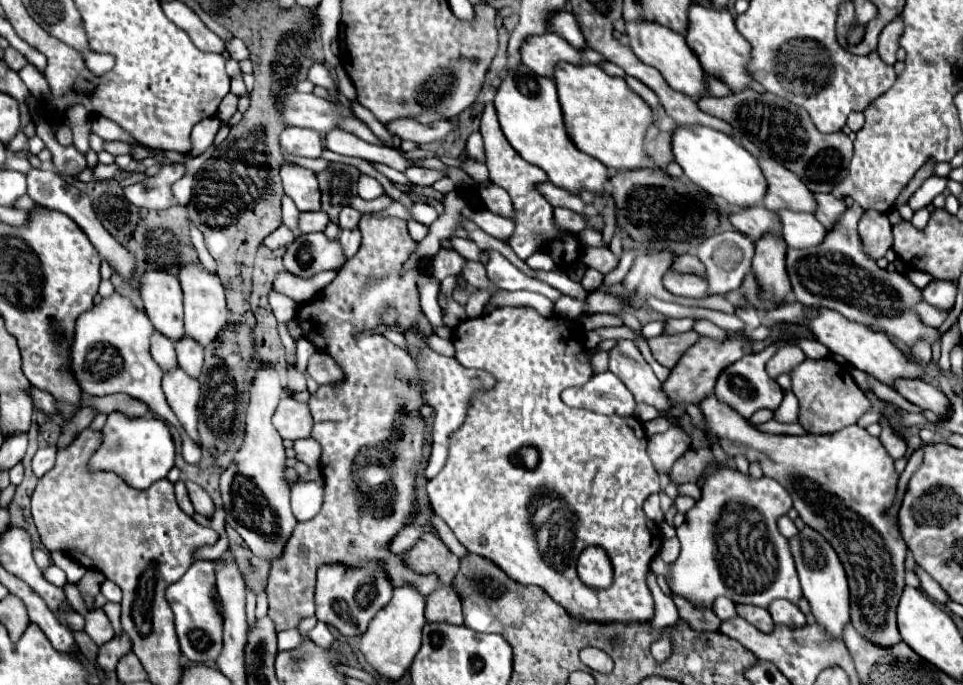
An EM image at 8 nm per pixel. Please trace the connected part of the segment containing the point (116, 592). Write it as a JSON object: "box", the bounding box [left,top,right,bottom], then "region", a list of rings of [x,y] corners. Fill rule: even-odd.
{"box":[101,581,121,603],"region":[[[105,581],[105,585],[101,587],[101,593],[107,597],[107,601],[113,601],[113,603],[121,601],[121,589],[111,581]]]}

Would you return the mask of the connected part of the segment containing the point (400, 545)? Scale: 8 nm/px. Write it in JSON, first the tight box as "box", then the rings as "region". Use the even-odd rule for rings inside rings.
{"box":[389,525,435,553],"region":[[[409,525],[409,527],[403,527],[401,533],[397,533],[393,537],[393,541],[389,543],[389,551],[391,553],[403,553],[403,551],[411,549],[417,543],[417,539],[421,537],[421,533],[425,533],[425,531],[435,533],[435,529],[431,525]]]}

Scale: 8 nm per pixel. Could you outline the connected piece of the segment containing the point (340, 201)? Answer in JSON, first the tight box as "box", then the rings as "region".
{"box":[317,163,361,227],"region":[[[331,163],[329,169],[317,173],[319,189],[321,189],[321,205],[323,211],[331,217],[331,221],[339,227],[337,215],[339,211],[349,205],[357,191],[357,179],[361,171],[353,165],[345,163]]]}

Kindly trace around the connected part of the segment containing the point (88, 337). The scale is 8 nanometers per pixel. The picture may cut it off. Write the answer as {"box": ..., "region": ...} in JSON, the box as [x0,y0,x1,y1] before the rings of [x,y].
{"box":[71,293,201,465],"region":[[[113,293],[111,297],[101,299],[93,309],[85,311],[77,323],[75,323],[75,339],[71,347],[71,371],[77,379],[83,395],[115,395],[115,393],[127,393],[133,399],[141,399],[155,417],[165,421],[167,425],[173,425],[181,433],[181,455],[187,463],[197,465],[201,459],[201,449],[189,435],[185,435],[185,429],[181,423],[177,423],[177,417],[173,415],[171,407],[165,401],[165,395],[161,391],[161,377],[163,371],[157,367],[149,353],[149,339],[153,335],[153,325],[149,317],[139,311],[131,299],[121,297],[119,293]]]}

